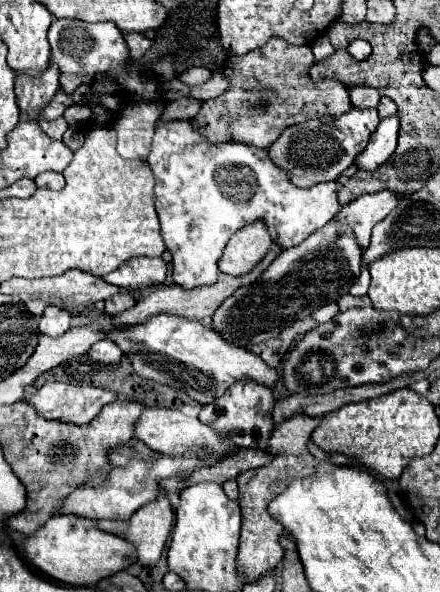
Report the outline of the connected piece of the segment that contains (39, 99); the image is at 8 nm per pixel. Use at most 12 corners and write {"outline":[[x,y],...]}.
{"outline":[[60,70],[38,76],[16,74],[16,98],[24,118],[58,92]]}

